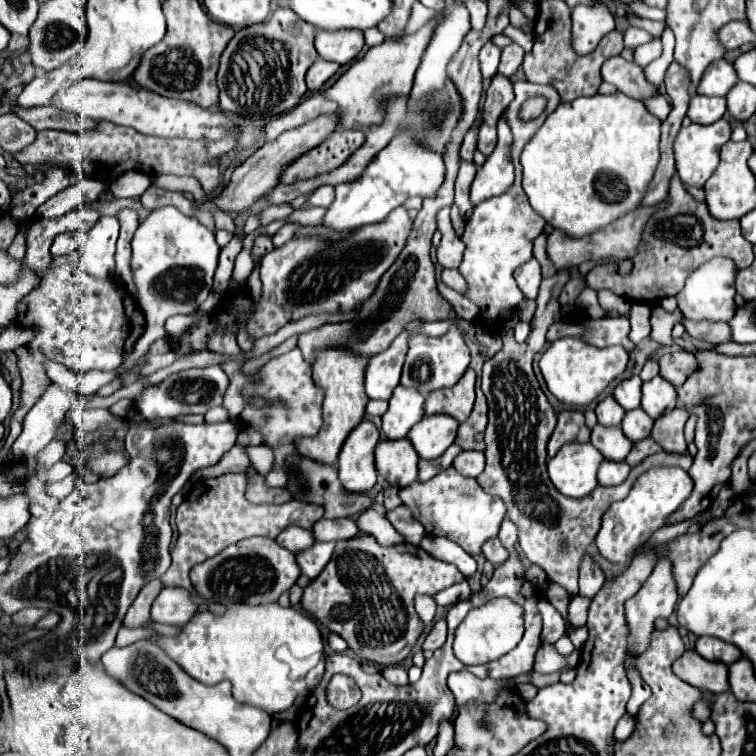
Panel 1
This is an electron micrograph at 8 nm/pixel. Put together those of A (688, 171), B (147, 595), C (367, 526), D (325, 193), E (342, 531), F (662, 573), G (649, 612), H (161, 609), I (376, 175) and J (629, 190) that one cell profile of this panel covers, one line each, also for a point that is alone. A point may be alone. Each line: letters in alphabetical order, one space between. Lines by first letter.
A
B
C
D
E
F G
H
I
J

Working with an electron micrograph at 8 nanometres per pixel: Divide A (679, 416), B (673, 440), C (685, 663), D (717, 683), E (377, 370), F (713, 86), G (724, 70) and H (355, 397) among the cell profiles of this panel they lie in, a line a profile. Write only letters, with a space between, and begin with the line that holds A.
A B
C D
E
F G
H

